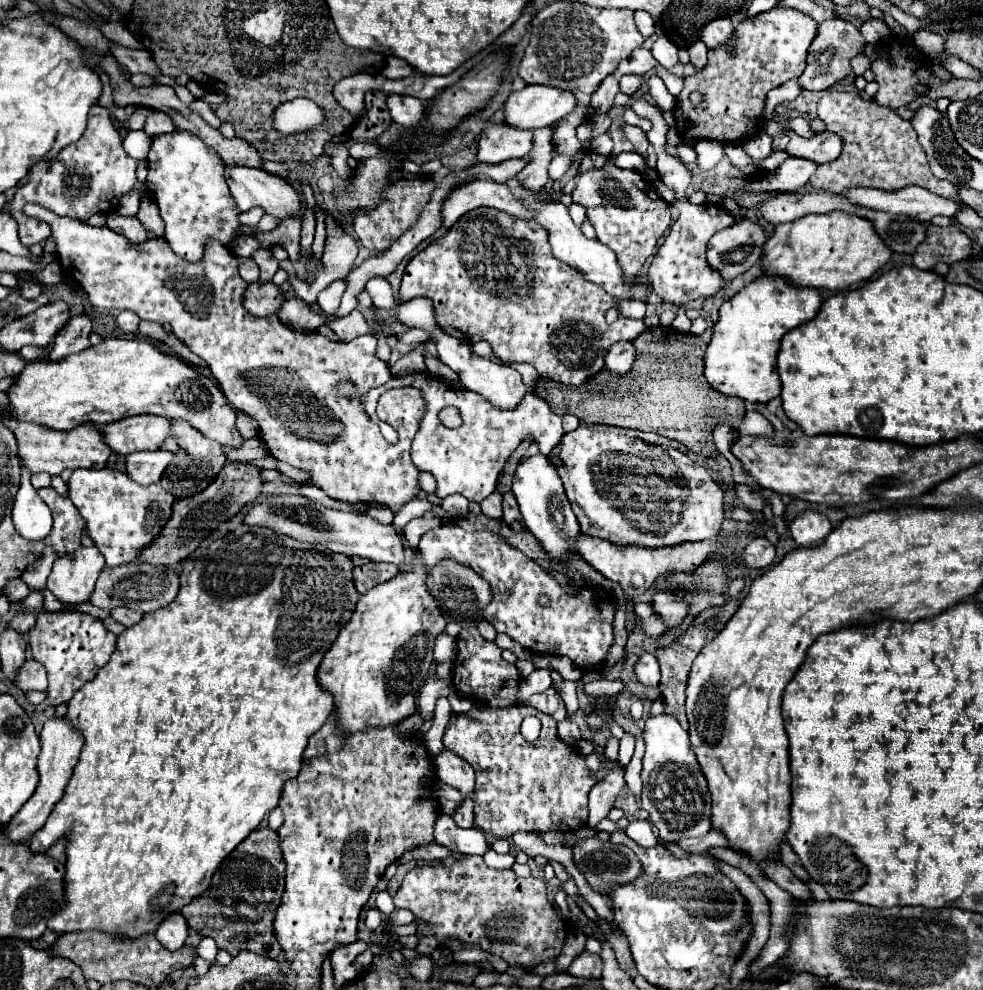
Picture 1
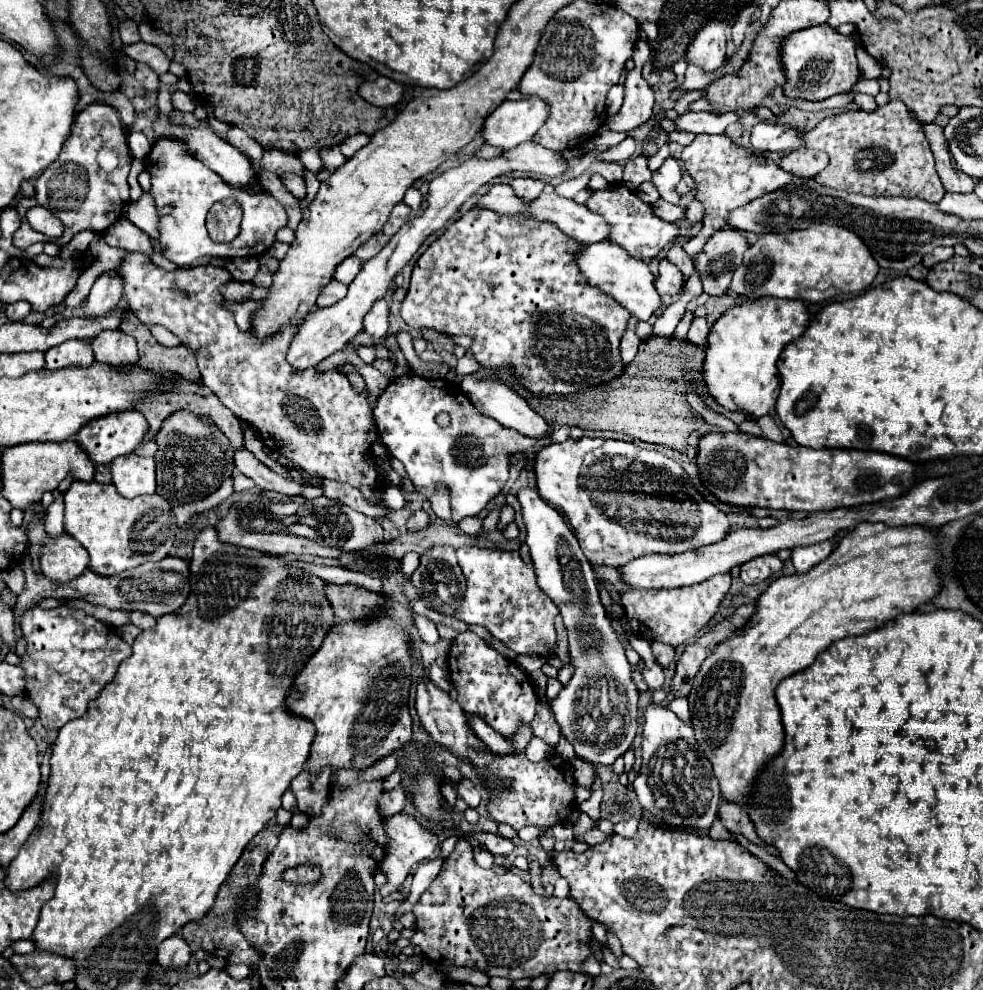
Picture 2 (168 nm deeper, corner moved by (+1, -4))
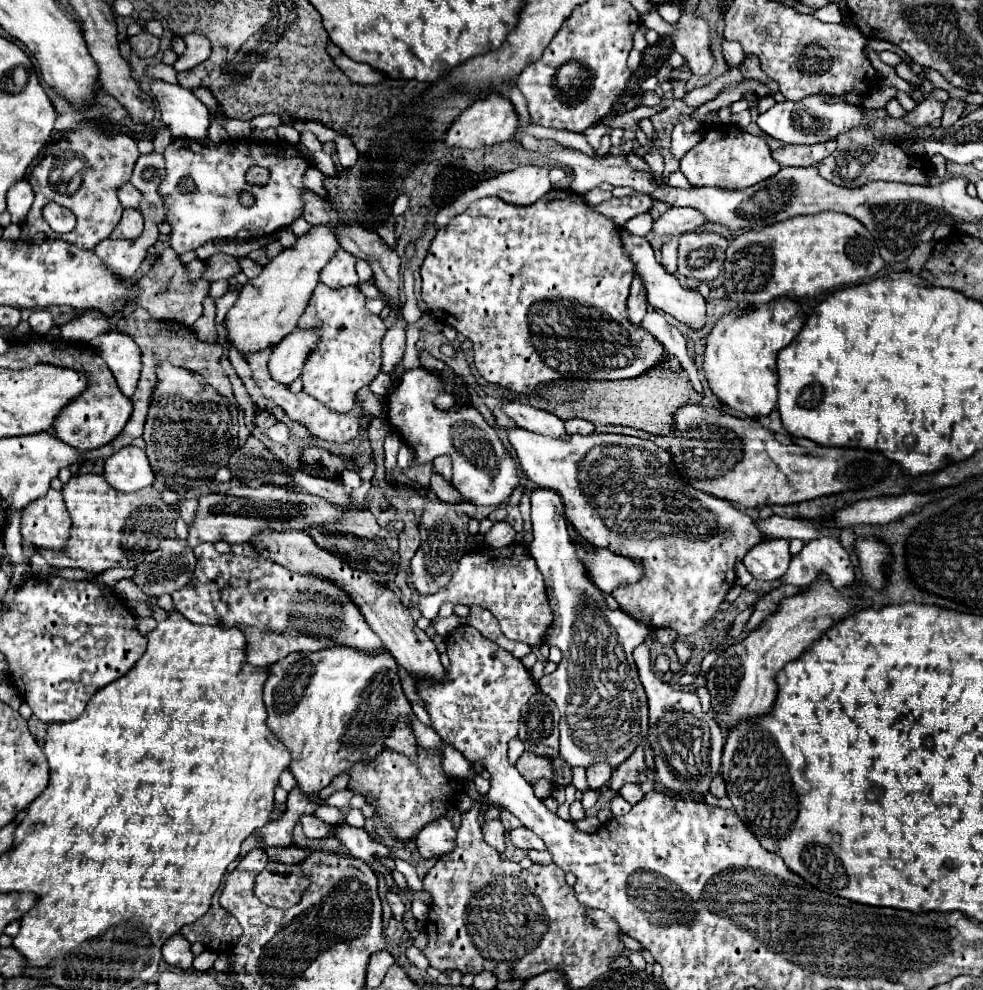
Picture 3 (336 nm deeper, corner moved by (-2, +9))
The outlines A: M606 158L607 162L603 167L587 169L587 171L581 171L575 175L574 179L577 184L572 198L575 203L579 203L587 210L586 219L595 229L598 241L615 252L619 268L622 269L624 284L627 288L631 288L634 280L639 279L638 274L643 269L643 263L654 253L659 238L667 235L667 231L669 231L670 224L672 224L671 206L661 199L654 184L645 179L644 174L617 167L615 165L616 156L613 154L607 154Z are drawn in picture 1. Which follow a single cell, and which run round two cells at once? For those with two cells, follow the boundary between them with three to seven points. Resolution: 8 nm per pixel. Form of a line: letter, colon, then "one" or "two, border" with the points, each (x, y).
A: one

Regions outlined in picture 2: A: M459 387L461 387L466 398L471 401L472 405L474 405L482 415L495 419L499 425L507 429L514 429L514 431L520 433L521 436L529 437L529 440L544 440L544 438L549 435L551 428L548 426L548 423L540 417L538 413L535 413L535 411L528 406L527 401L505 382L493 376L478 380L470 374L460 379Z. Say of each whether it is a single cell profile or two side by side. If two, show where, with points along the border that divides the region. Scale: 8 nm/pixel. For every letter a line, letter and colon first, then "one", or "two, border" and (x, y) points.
A: one

